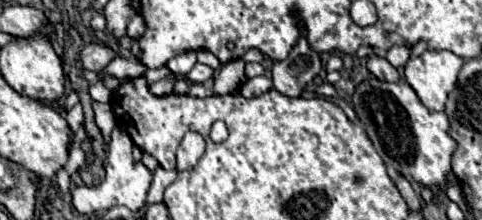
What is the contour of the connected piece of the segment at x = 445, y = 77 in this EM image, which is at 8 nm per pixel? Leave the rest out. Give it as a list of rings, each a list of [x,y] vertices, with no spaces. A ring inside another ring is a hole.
[[[425,50],[405,64],[405,82],[415,90],[423,106],[429,110],[443,110],[461,66],[463,58],[453,52]]]

